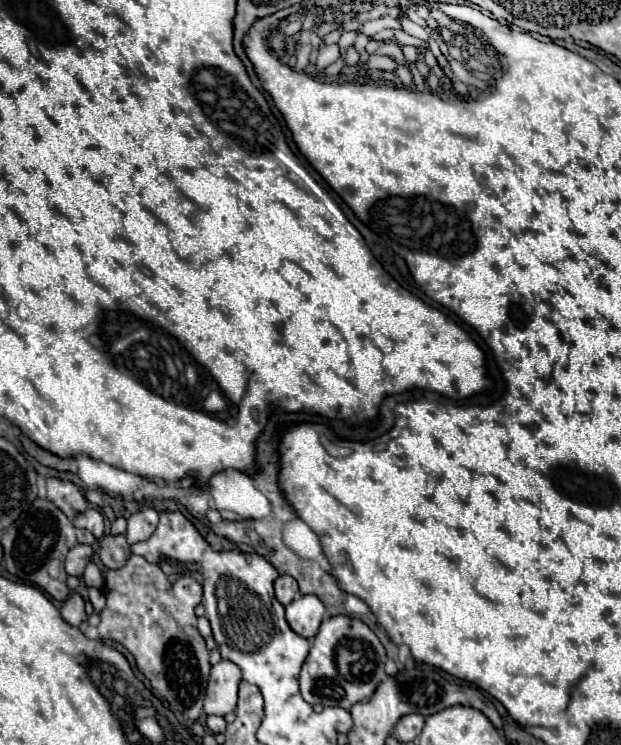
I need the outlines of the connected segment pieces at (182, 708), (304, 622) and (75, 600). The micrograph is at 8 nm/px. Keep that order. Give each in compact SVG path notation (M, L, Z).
M131 554L125 566L107 570L103 594L107 604L99 614L99 638L123 644L151 682L153 692L167 700L173 712L197 720L203 712L203 696L211 670L209 650L197 630L197 616L193 612L201 602L201 584L187 574L171 584L157 564Z
M297 596L287 606L289 626L303 638L313 640L325 618L325 606L317 596Z
M71 594L63 608L61 608L61 616L65 618L65 622L69 622L71 626L79 626L81 622L87 620L87 614L85 614L85 600L79 596L79 594Z

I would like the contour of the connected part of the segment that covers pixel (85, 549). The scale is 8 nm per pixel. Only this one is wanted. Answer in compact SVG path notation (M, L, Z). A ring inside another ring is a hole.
M77 544L69 550L67 558L65 558L65 570L71 576L83 576L85 566L89 564L93 556L93 548L89 544Z

